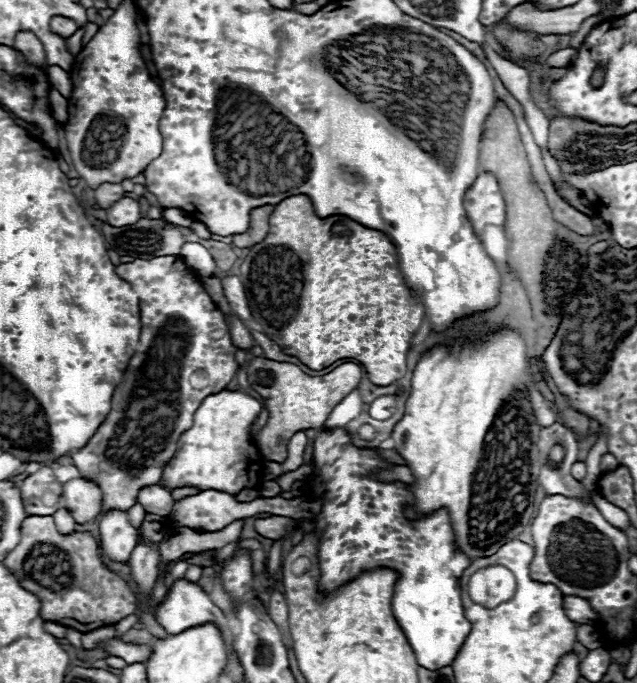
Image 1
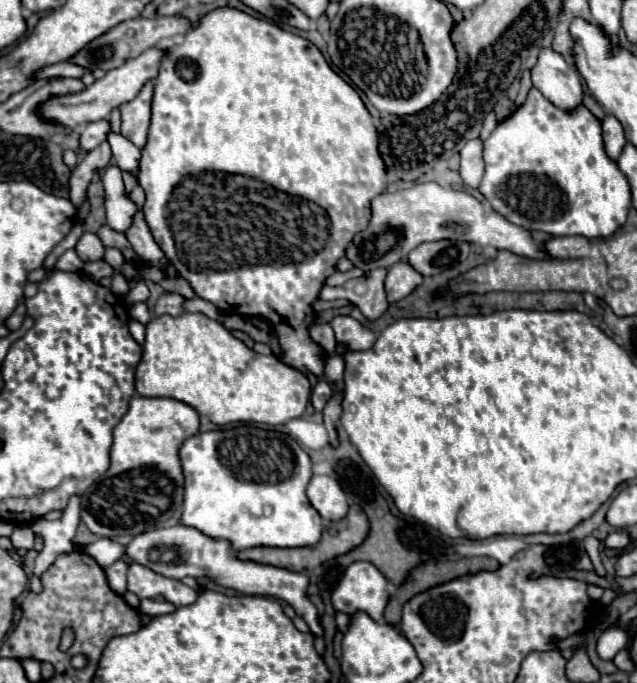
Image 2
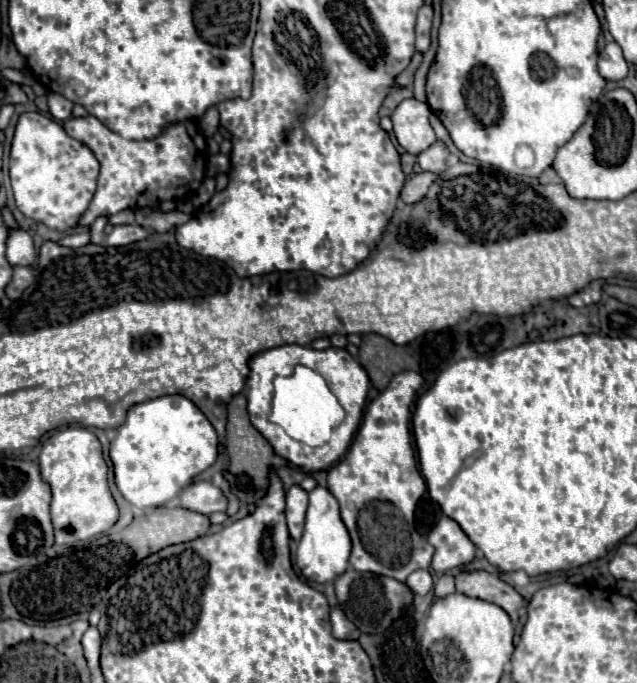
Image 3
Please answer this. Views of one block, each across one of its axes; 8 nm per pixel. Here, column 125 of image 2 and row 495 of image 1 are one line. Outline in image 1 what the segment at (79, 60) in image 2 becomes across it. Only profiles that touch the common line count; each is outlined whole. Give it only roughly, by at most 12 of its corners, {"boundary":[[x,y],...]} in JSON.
{"boundary":[[50,468],[18,486],[28,516],[54,514],[62,484]]}

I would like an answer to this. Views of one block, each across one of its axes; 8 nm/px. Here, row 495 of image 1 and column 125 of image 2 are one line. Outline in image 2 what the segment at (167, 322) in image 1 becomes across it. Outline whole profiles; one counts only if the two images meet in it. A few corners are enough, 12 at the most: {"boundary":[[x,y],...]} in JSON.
{"boundary":[[154,84],[120,106],[122,136],[144,148]]}

